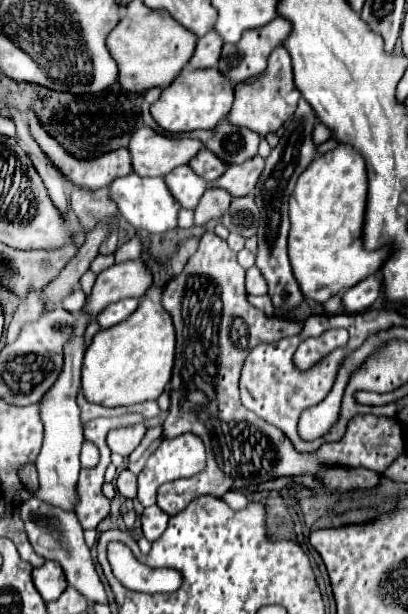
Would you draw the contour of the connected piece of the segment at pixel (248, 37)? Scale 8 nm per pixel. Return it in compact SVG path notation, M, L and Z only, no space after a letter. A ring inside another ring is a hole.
M276 17L276 21L270 21L260 29L246 31L242 33L242 39L238 43L224 45L218 69L232 83L260 75L266 69L266 61L272 49L282 45L288 35L290 21L286 21L284 17Z

